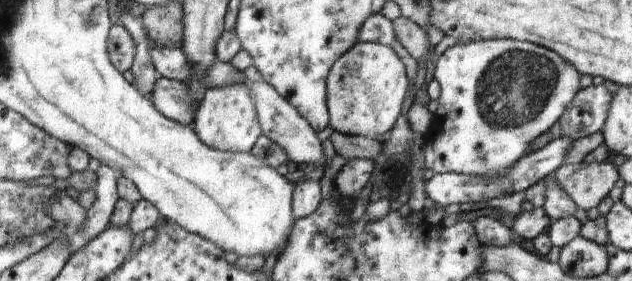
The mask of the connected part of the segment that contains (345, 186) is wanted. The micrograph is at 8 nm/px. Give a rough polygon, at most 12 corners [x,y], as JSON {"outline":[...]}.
{"outline":[[351,159],[334,179],[334,187],[347,198],[365,188],[373,161]]}

